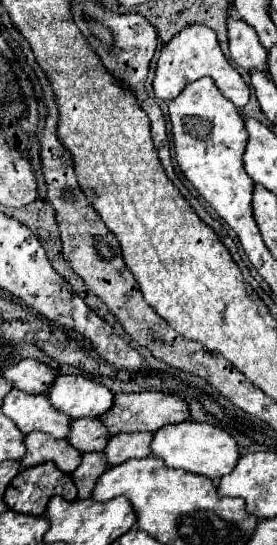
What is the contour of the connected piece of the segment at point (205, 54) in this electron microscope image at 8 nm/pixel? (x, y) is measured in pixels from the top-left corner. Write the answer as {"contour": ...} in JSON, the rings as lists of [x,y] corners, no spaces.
{"contour":[[[188,25],[184,27],[180,33],[176,33],[162,49],[160,49],[160,57],[158,57],[158,67],[154,73],[154,95],[160,99],[172,99],[180,93],[180,89],[184,89],[186,83],[196,81],[200,77],[212,77],[216,87],[222,87],[222,93],[236,105],[236,107],[244,107],[248,103],[250,97],[250,89],[244,83],[244,79],[240,77],[240,73],[228,63],[228,59],[224,57],[216,33],[210,27],[204,25]]]}

